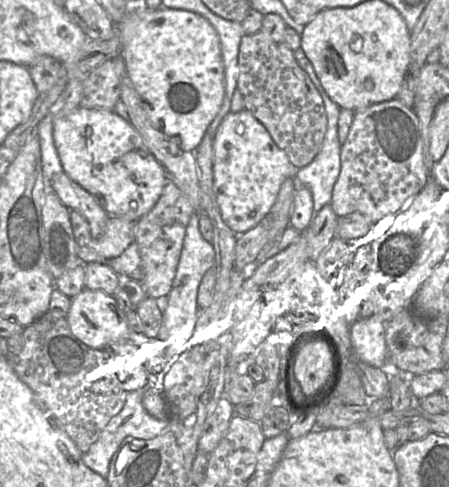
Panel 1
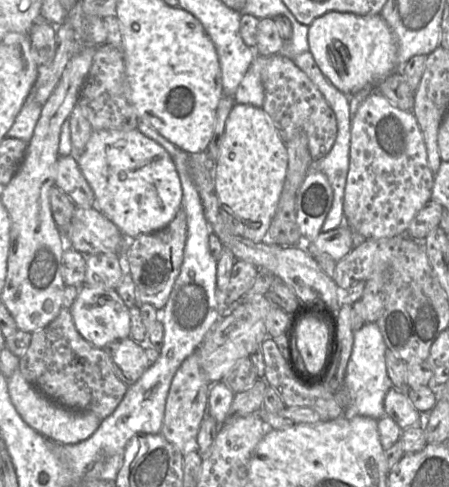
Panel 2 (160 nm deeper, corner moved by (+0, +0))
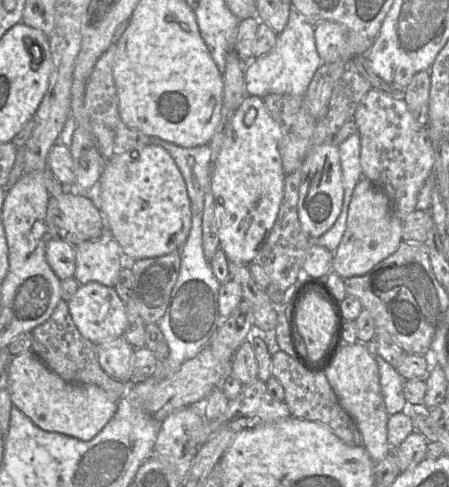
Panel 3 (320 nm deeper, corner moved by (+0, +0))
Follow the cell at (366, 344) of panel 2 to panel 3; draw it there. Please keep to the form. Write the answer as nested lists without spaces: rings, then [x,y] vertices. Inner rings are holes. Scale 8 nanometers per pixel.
[[[373,352],[378,369],[381,393],[389,416],[402,412],[407,403],[403,393],[403,378],[380,355]]]

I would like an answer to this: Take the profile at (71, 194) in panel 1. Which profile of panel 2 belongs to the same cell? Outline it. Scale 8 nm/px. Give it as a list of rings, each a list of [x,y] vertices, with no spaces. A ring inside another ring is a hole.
[[[76,155],[59,156],[55,185],[71,199],[76,207],[95,206],[94,193],[79,168]]]

